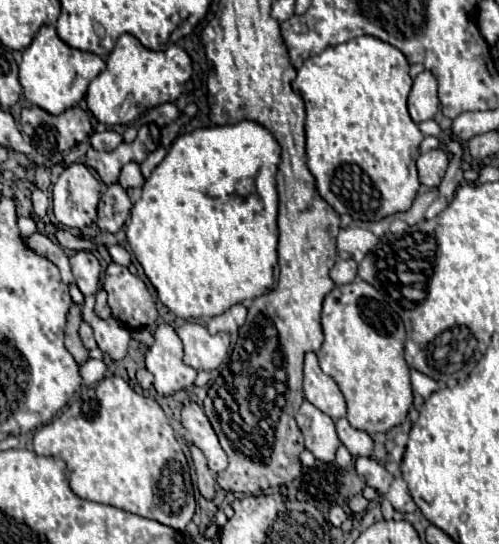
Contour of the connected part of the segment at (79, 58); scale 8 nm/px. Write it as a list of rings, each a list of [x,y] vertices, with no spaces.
[[[43,25],[33,39],[33,43],[23,51],[23,61],[19,65],[19,81],[29,103],[59,115],[69,107],[75,107],[87,93],[87,85],[103,71],[105,61],[87,51],[79,51],[63,43],[53,25]]]

